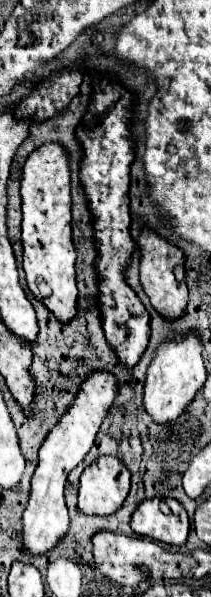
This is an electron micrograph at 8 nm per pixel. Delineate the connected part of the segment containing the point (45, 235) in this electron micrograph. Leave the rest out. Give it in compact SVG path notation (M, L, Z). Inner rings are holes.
M43 144L33 150L23 166L21 198L23 198L23 270L27 286L57 322L67 324L75 318L77 284L75 262L77 250L71 240L71 190L69 190L69 156L61 144Z

